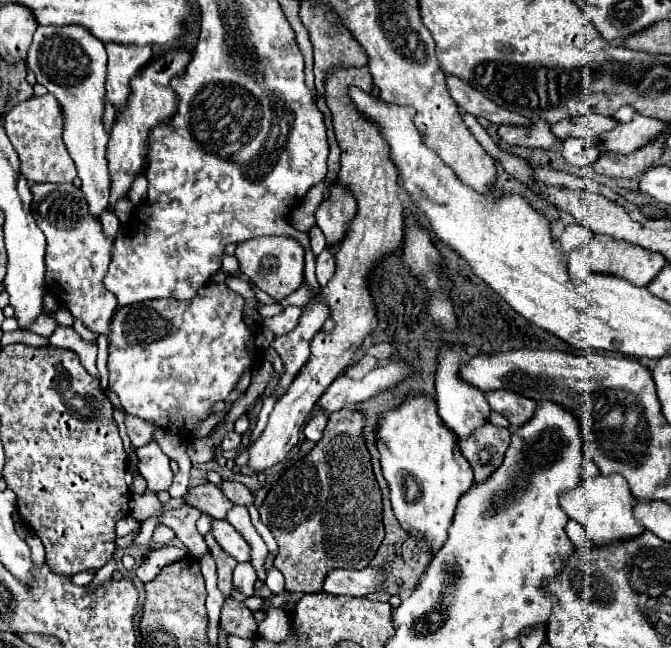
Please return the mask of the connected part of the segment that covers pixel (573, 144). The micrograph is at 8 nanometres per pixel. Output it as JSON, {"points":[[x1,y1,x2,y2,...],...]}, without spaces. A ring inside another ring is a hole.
{"points":[[566,138,562,144,562,156,570,166,594,166,600,150,590,144,588,138]]}

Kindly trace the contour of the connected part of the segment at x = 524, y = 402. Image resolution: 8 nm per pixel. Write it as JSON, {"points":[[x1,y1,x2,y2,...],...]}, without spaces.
{"points":[[494,390,494,392,486,394,486,400,488,400,490,408,494,412,502,414,514,428,520,428,526,420,530,420,536,410,536,402,532,398,520,396,510,390]]}

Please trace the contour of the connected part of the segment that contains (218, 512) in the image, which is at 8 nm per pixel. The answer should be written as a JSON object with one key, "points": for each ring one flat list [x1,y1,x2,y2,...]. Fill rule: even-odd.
{"points":[[202,484,196,488,190,488,190,494,186,494,186,500,196,506,200,512,206,512,214,518,226,516,228,510,232,510,234,502,224,496,224,492,214,484]]}

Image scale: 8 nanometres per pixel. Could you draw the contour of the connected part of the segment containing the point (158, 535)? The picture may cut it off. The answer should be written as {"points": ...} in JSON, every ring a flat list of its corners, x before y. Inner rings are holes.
{"points":[[158,524,156,530,154,530,154,534,152,534,152,544,154,544,154,546,168,546,174,536,176,536,176,534,174,534,172,528,168,528,168,526,164,526,164,524]]}

